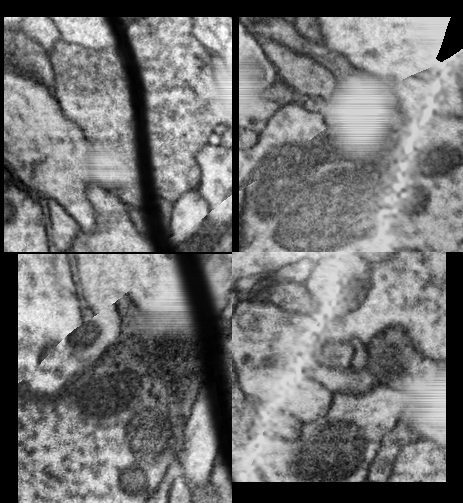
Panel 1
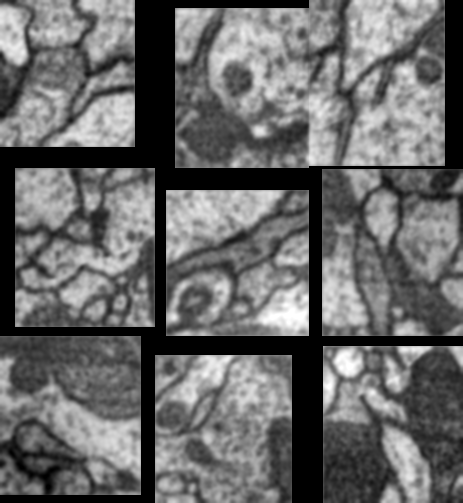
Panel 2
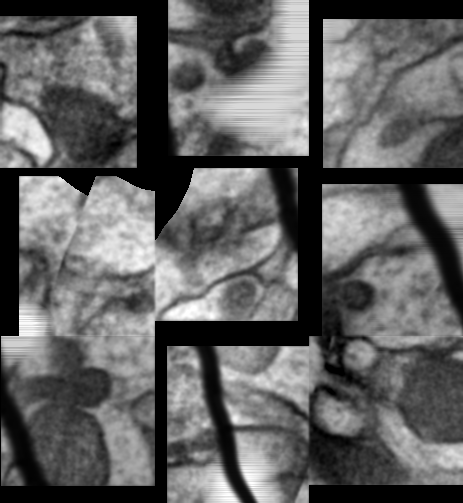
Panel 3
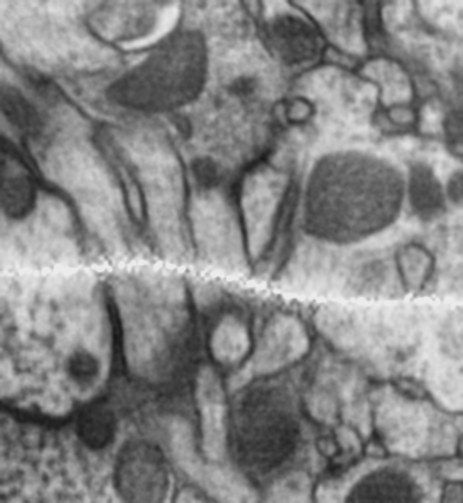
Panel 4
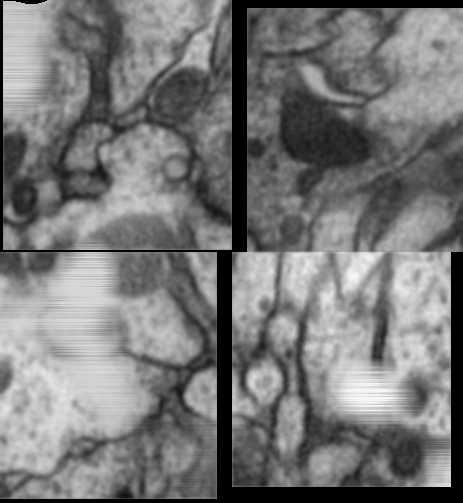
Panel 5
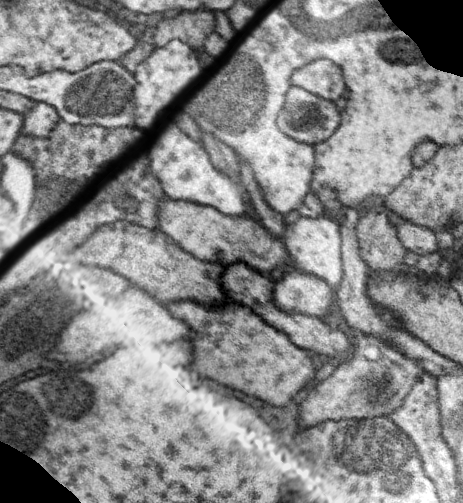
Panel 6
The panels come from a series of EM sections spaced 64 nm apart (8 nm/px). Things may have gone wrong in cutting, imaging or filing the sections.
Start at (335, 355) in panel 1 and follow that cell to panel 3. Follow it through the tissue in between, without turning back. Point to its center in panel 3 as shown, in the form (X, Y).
(150, 283)

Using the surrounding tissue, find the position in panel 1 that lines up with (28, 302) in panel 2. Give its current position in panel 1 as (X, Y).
(362, 415)

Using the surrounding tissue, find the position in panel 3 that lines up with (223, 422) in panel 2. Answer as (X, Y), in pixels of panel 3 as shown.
(68, 44)

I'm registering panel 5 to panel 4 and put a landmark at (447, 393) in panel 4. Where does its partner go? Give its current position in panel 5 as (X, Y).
(50, 456)

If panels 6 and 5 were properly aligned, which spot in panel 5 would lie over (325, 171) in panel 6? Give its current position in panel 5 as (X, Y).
(140, 373)

